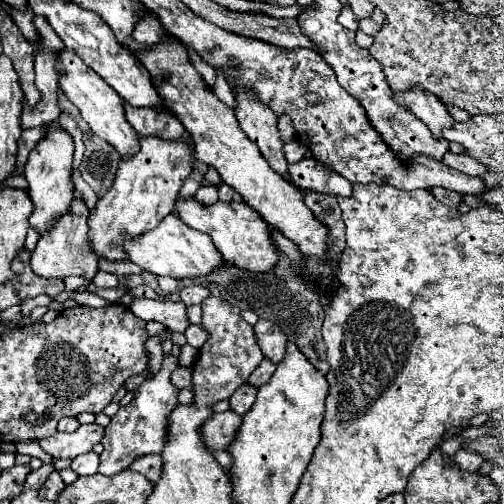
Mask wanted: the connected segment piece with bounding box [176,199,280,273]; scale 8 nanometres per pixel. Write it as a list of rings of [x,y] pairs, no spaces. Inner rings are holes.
[[[186,199],[186,201],[176,203],[176,213],[188,227],[210,235],[216,249],[224,255],[226,263],[230,263],[242,271],[266,273],[266,271],[272,271],[276,267],[276,263],[280,261],[278,247],[272,241],[268,223],[246,203],[218,201],[212,207],[200,207],[200,203],[196,203],[194,199]]]

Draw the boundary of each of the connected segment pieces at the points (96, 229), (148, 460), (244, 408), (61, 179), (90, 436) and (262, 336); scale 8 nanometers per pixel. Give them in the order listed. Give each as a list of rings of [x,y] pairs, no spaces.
[[[140,139],[140,151],[128,159],[122,159],[118,175],[110,191],[98,199],[90,211],[90,249],[98,257],[108,261],[126,261],[124,235],[138,237],[154,229],[166,215],[172,213],[176,195],[192,173],[194,151],[186,143],[160,143],[160,139]]]
[[[144,455],[140,459],[136,459],[136,463],[132,463],[134,471],[144,473],[152,483],[156,483],[162,475],[162,457],[160,455]]]
[[[244,383],[232,393],[232,397],[230,397],[230,411],[238,413],[238,415],[244,415],[244,413],[250,411],[254,401],[256,401],[256,387]]]
[[[50,123],[46,137],[34,147],[30,153],[26,165],[24,165],[24,177],[28,181],[28,197],[34,203],[34,211],[30,215],[30,227],[34,227],[38,233],[48,231],[48,227],[54,227],[56,221],[70,209],[74,197],[74,181],[72,181],[72,153],[74,143],[72,137],[58,127],[58,123]]]
[[[92,423],[92,425],[80,425],[74,433],[56,433],[52,437],[40,439],[40,447],[56,457],[56,459],[74,459],[82,453],[92,451],[92,445],[100,443],[104,435],[104,427]]]
[[[258,319],[254,325],[254,335],[266,359],[270,359],[272,363],[280,363],[284,359],[288,339],[278,327],[272,327],[272,323],[268,323],[266,319]]]

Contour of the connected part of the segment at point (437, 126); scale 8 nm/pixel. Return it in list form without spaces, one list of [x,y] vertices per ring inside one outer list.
[[[408,91],[408,95],[394,93],[394,99],[398,103],[404,103],[418,119],[426,123],[426,127],[432,131],[436,139],[442,139],[442,131],[454,127],[452,115],[446,111],[446,107],[432,95],[424,95],[424,91]]]

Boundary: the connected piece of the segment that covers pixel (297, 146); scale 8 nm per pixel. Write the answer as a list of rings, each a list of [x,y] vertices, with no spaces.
[[[292,141],[292,143],[286,143],[286,145],[284,145],[284,157],[286,157],[288,165],[302,161],[306,151],[308,151],[308,147],[302,145],[302,143],[298,143],[298,141]]]

